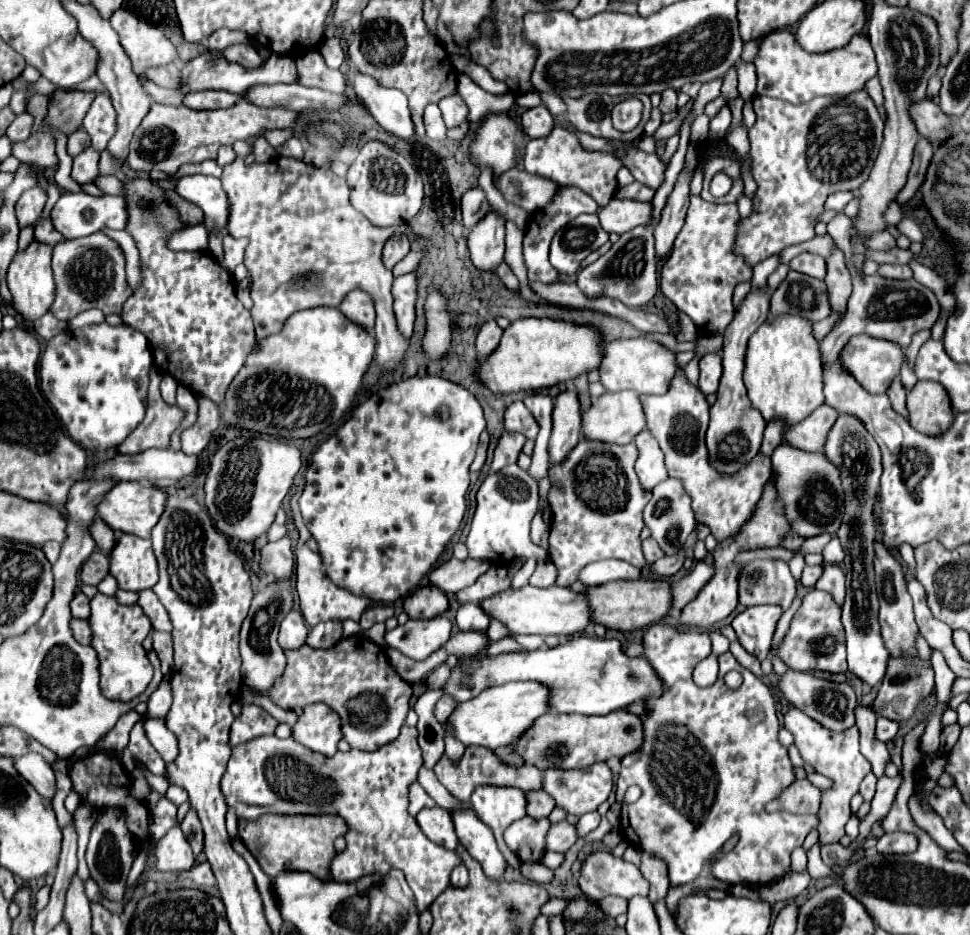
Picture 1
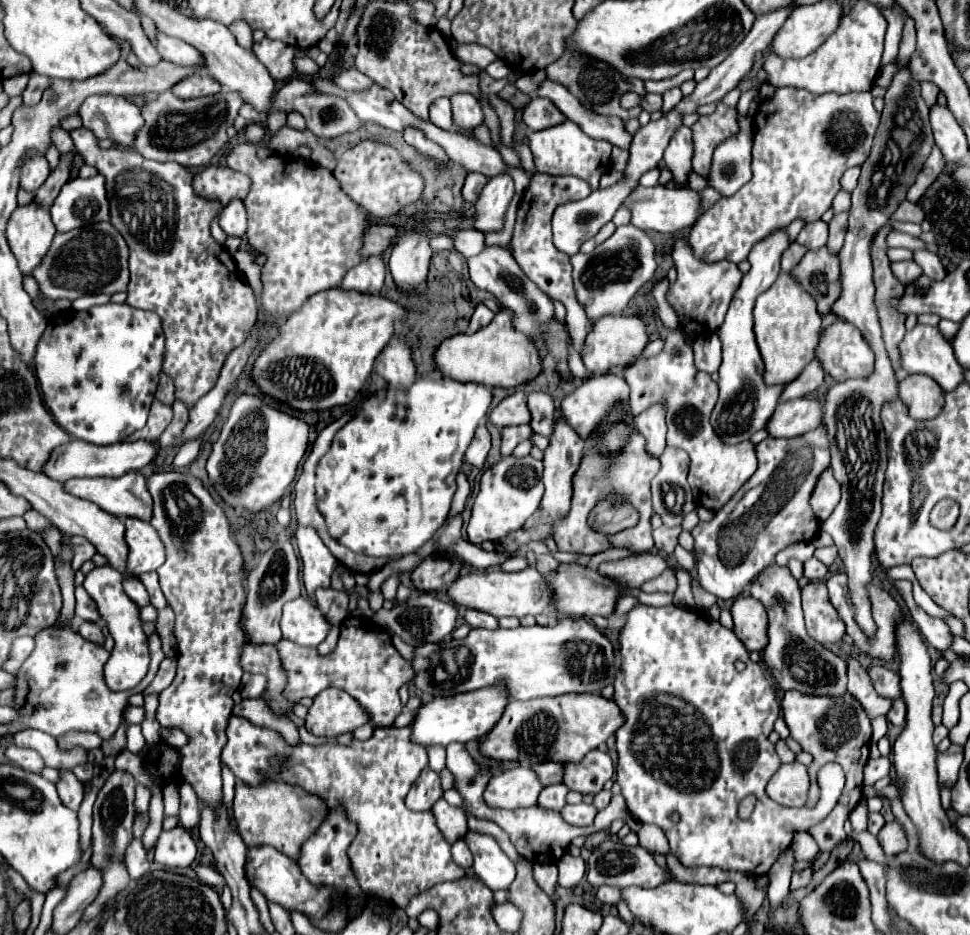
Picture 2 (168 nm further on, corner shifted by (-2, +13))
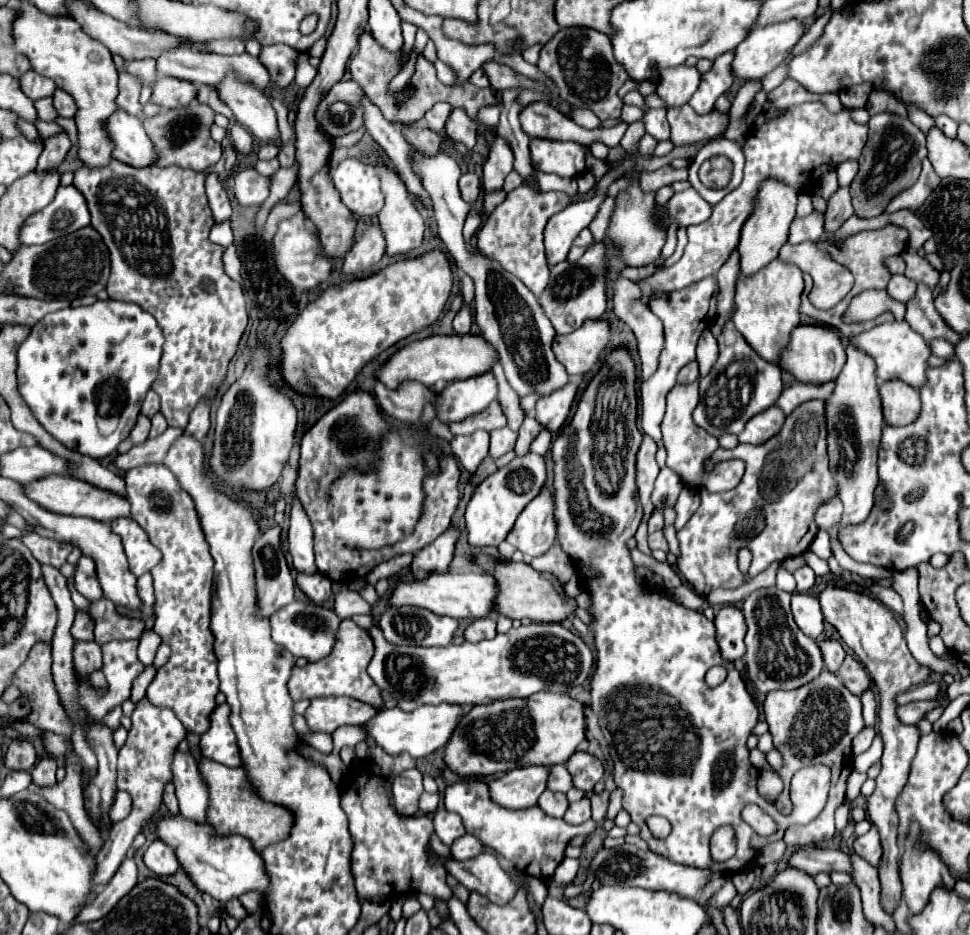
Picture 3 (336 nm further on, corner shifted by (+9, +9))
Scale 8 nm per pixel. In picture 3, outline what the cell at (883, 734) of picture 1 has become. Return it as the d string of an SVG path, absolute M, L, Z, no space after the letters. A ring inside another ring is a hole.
M932 699L932 701L914 701L914 703L908 703L908 705L902 705L896 709L896 715L898 715L898 721L904 723L904 725L916 725L926 711L930 711L932 707L936 707L938 703Z

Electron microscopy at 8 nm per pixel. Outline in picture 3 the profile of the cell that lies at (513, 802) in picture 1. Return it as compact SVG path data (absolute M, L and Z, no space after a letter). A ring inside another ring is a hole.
M520 767L508 771L500 779L488 783L490 797L504 809L528 809L534 807L542 791L546 789L548 767Z

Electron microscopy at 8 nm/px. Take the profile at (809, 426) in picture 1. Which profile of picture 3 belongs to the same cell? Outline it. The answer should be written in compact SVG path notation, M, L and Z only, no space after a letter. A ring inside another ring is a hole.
M770 407L770 411L762 411L762 415L756 415L746 423L746 431L738 435L740 443L752 443L760 445L766 443L770 437L778 435L786 421L786 413L780 407Z

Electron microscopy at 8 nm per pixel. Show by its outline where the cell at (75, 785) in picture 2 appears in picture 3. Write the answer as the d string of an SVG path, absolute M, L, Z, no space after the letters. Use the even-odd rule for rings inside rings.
M46 757L36 763L32 769L32 779L36 787L54 787L56 785L56 759Z

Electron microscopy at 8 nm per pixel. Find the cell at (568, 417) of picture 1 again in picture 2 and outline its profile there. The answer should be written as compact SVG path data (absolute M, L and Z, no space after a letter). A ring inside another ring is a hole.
M557 423L555 425L555 431L551 435L551 445L545 449L545 457L543 457L543 463L545 463L545 473L543 473L543 483L545 483L545 493L543 493L543 499L541 499L541 505L539 505L539 511L541 511L541 519L537 523L537 527L531 527L531 529L521 529L521 531L515 531L513 535L507 535L505 539L501 539L501 543L495 543L495 547L499 551L509 551L509 553L515 553L521 545L529 543L529 541L543 541L545 537L549 537L553 533L553 523L557 523L559 519L563 519L571 507L571 495L573 495L573 487L571 487L571 481L573 481L573 475L575 471L579 469L579 463L581 463L581 457L585 453L585 441L577 435L577 431L573 431L567 423Z

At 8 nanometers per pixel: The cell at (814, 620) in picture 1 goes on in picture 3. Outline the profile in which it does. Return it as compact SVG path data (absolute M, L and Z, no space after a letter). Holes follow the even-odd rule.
M794 593L792 595L792 613L796 625L802 629L804 635L818 639L824 631L824 617L818 605L818 599L808 593Z

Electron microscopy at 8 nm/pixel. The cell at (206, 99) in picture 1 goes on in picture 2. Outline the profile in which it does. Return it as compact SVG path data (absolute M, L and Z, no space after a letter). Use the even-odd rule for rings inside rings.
M203 71L197 75L189 75L185 79L181 79L181 83L175 83L175 87L171 89L179 99L197 99L197 97L205 97L205 95L215 95L221 91L221 85Z

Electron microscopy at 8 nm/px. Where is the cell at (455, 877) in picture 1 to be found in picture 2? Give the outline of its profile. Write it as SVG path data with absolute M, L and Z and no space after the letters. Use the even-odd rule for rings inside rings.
M461 837L461 839L453 845L453 861L455 861L457 865L461 865L463 869L469 869L469 867L471 867L473 855L471 855L467 843L465 843L465 837Z

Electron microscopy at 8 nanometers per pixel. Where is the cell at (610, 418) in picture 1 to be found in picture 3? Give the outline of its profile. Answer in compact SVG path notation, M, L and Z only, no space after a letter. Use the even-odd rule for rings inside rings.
M570 381L570 383L566 383L566 387L556 389L550 395L542 397L536 403L536 419L548 431L558 433L570 415L570 409L572 409L574 399L576 399L576 391L578 391L578 385Z

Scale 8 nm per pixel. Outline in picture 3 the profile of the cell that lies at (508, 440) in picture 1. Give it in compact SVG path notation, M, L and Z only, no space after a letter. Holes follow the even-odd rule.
M508 427L492 431L490 433L490 457L494 459L502 457L504 453L514 449L514 443L516 443L516 433L510 431Z

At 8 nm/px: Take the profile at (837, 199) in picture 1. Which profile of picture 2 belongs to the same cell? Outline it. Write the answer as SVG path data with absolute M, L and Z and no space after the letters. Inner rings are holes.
M853 167L853 169L849 169L849 171L843 175L841 187L843 187L845 191L853 191L853 187L857 185L857 179L859 179L859 167Z

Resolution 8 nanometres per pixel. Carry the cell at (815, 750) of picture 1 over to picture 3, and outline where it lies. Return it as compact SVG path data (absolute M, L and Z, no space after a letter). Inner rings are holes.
M824 671L818 679L814 679L814 683L808 683L798 691L770 691L764 701L764 717L770 725L774 747L784 757L784 767L778 771L784 779L784 791L776 803L776 809L782 815L792 813L790 779L802 765L822 763L832 769L832 789L822 813L808 825L790 825L784 833L784 841L790 851L802 847L816 847L818 843L834 837L834 811L846 801L846 781L854 769L852 739L864 729L860 697L852 695L836 675Z

